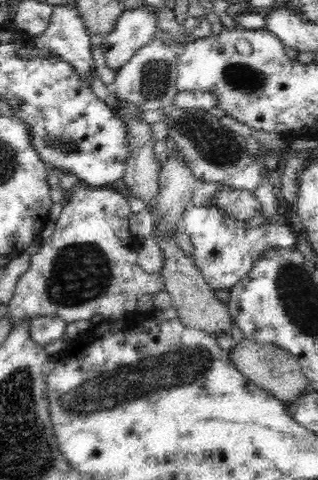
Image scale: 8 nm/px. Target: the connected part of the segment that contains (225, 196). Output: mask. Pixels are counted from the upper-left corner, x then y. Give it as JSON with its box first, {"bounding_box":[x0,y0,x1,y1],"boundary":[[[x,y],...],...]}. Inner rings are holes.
{"bounding_box":[212,189,261,218],"boundary":[[[222,189],[217,197],[213,197],[212,205],[237,218],[255,217],[257,211],[261,212],[261,204],[251,191],[239,189]]]}

